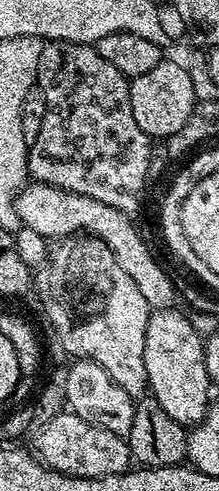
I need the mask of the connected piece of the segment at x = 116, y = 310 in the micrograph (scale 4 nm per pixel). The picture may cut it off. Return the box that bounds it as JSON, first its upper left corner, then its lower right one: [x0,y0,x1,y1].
[36,233,151,396]

